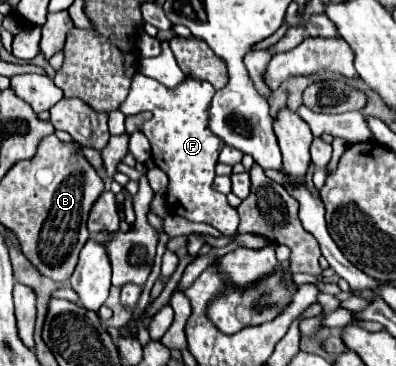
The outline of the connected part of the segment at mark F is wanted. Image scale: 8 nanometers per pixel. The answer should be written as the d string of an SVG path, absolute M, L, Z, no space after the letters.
M135 73L129 95L125 103L121 103L121 111L125 115L141 111L151 113L151 119L141 127L141 131L151 143L151 159L169 177L167 205L171 207L171 213L189 221L209 223L223 235L233 235L239 227L237 209L227 203L223 193L213 189L215 165L223 147L223 141L209 129L209 105L213 95L215 89L207 81L185 79L175 89L167 89L155 79Z

